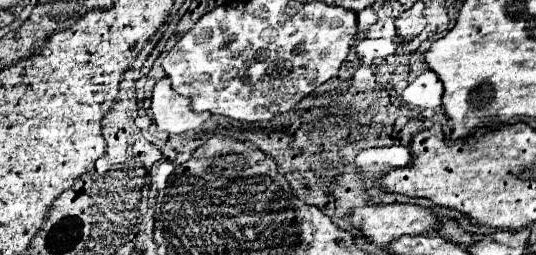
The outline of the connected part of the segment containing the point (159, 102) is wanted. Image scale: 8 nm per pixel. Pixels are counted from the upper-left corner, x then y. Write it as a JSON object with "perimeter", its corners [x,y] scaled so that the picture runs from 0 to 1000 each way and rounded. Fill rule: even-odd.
{"perimeter":[[[312,302],[293,318],[285,349],[285,380],[282,380],[282,435],[285,435],[293,506],[312,522],[341,522],[341,514],[371,498],[394,459],[394,443],[386,435],[382,443],[356,435],[353,404],[356,396],[349,380],[319,349],[319,325]]]}

